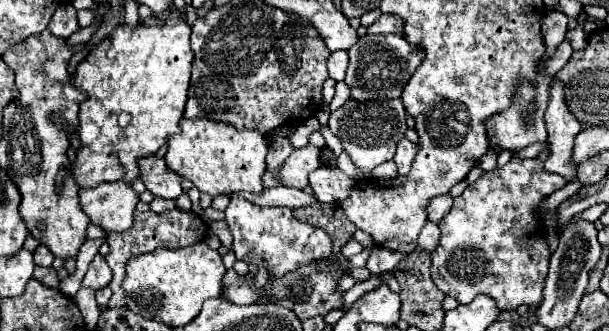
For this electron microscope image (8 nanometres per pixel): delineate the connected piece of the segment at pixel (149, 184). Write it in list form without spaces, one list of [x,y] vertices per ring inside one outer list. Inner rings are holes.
[[[152,155],[152,157],[144,157],[138,161],[140,167],[140,179],[144,181],[146,189],[162,199],[178,199],[186,187],[184,187],[184,179],[180,175],[176,175],[172,169],[168,169],[168,165],[164,163],[164,159]]]

